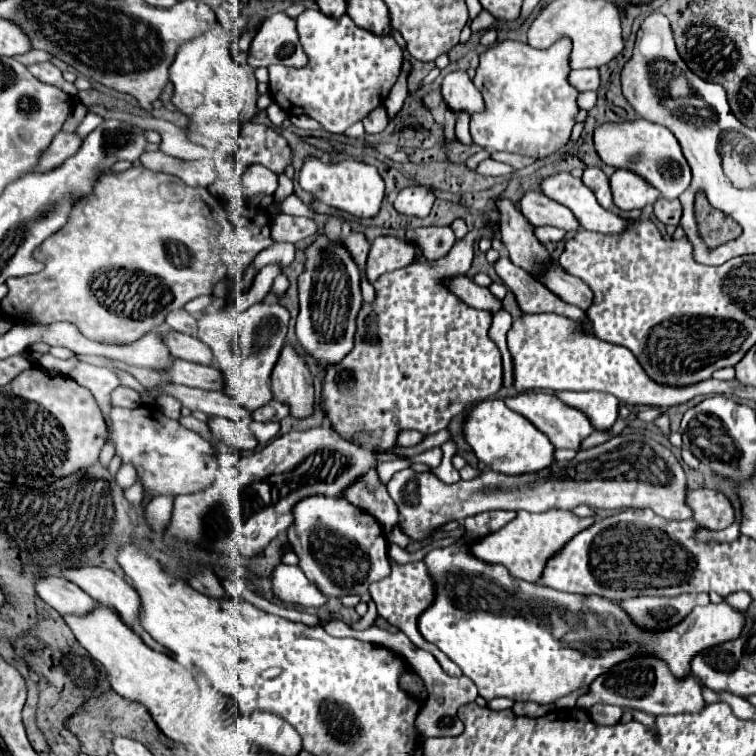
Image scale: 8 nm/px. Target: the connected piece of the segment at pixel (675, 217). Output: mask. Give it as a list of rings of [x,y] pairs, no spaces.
[[[659,197],[653,203],[653,209],[655,209],[655,217],[659,221],[663,221],[665,225],[679,225],[679,221],[681,221],[681,203],[677,199],[669,201],[669,199]]]

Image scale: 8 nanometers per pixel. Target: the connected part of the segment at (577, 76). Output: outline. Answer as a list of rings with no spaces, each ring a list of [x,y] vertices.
[[[579,69],[569,75],[569,81],[577,85],[579,91],[597,91],[599,89],[599,69]]]

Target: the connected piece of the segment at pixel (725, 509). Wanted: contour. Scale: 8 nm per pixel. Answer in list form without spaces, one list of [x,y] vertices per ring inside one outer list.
[[[689,489],[687,505],[693,511],[693,519],[709,529],[725,529],[735,523],[733,503],[713,489]]]

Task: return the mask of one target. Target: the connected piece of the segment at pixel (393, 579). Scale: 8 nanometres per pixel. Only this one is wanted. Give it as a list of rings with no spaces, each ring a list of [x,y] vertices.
[[[413,561],[413,563],[405,563],[405,565],[393,565],[391,575],[383,581],[377,581],[373,585],[369,585],[369,593],[373,597],[373,601],[377,603],[377,613],[381,617],[385,617],[391,625],[395,625],[397,629],[401,629],[417,647],[429,651],[435,655],[435,659],[439,661],[439,665],[445,669],[445,673],[450,676],[460,677],[463,675],[461,669],[449,659],[445,657],[445,653],[441,653],[435,645],[427,643],[421,633],[417,631],[417,617],[429,607],[429,603],[433,601],[433,581],[429,579],[429,573],[425,569],[423,561]]]

